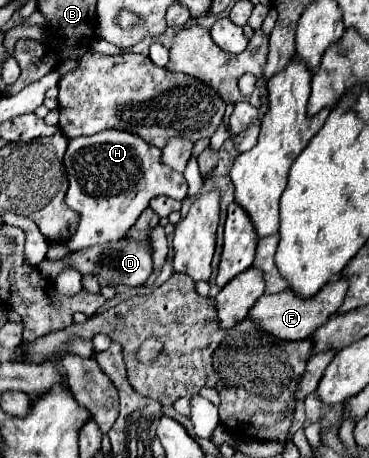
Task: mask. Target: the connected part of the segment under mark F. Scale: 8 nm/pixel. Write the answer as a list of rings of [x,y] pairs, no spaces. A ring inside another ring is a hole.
[[[333,280],[325,284],[313,298],[307,298],[307,300],[297,298],[291,290],[285,290],[283,294],[273,294],[273,296],[265,294],[249,310],[249,318],[259,330],[279,340],[305,340],[313,334],[315,328],[323,326],[329,320],[329,316],[333,316],[339,310],[339,302],[343,302],[345,292],[347,292],[347,282]]]

